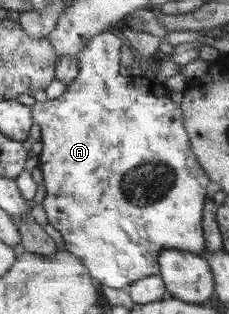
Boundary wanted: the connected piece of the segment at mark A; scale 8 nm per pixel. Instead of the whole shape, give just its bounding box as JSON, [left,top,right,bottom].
[32,32,211,290]

